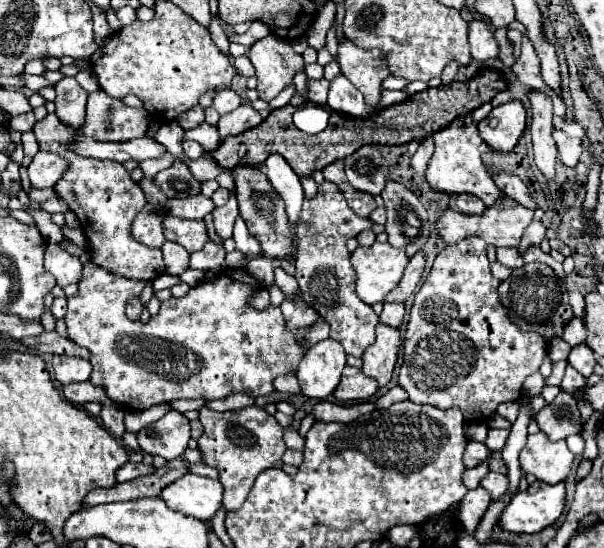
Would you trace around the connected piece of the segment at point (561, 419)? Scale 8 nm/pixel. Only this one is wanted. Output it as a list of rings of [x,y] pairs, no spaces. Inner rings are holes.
[[[559,393],[555,401],[547,403],[535,415],[535,421],[551,441],[567,439],[569,435],[581,433],[581,415],[577,409],[577,401],[567,393]]]

